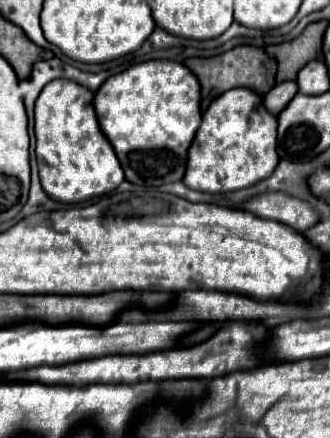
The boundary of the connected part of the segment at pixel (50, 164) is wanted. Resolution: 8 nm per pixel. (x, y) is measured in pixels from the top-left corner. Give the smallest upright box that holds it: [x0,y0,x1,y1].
[36,81,124,203]

